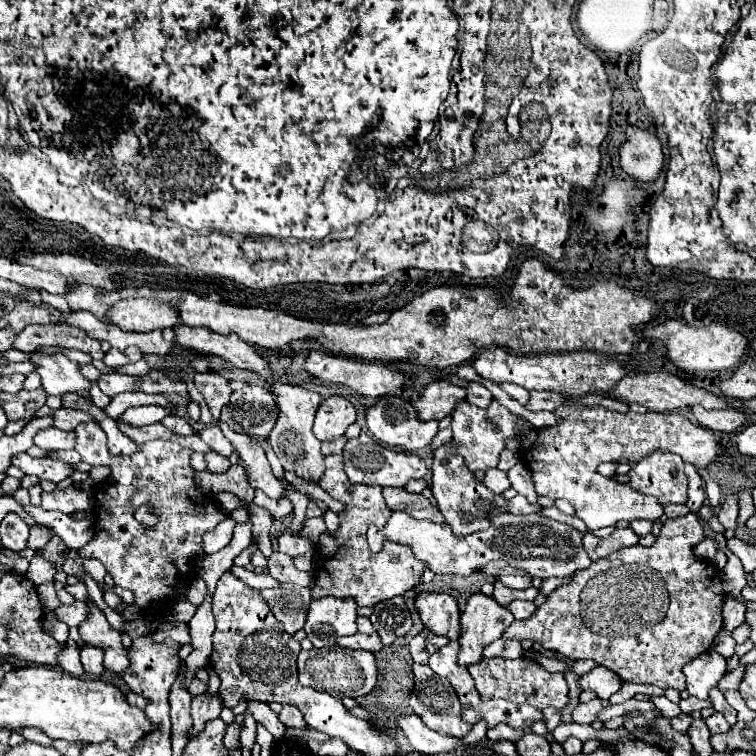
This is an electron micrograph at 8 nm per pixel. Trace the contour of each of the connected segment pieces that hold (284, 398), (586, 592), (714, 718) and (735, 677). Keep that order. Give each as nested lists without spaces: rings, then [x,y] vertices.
[[[263,367],[259,377],[267,385],[271,385],[271,391],[275,395],[275,403],[279,407],[279,417],[277,417],[277,423],[275,423],[271,435],[269,435],[269,445],[273,447],[273,451],[279,457],[285,471],[293,469],[301,477],[309,477],[309,479],[319,481],[325,463],[323,463],[323,455],[321,455],[321,441],[315,437],[311,427],[313,427],[313,415],[319,409],[323,397],[311,389],[305,389],[303,385],[281,383],[279,379],[273,377],[273,371],[269,367]]]
[[[695,513],[669,519],[663,523],[661,535],[653,547],[627,547],[619,553],[611,553],[611,557],[605,557],[603,561],[593,561],[579,573],[573,573],[571,581],[547,595],[547,601],[539,605],[529,619],[513,621],[503,637],[527,637],[531,641],[539,641],[543,649],[559,651],[569,659],[593,659],[597,665],[609,667],[621,679],[631,683],[651,683],[661,689],[673,687],[677,691],[685,691],[683,665],[711,649],[723,623],[721,607],[725,591],[721,587],[719,571],[693,557],[693,545],[703,539],[705,531]]]
[[[713,713],[711,717],[705,719],[705,723],[707,723],[707,727],[709,727],[711,733],[725,733],[731,727],[721,713]]]
[[[739,665],[735,671],[727,673],[721,681],[719,681],[719,689],[725,691],[725,689],[737,689],[739,687],[739,681],[743,679],[743,673],[745,673],[745,665]]]

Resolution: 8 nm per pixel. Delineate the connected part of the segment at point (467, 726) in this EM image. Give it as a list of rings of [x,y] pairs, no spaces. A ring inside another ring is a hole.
[[[413,665],[413,675],[415,675],[415,687],[411,693],[411,709],[415,715],[419,715],[423,719],[423,723],[429,729],[435,729],[443,735],[453,735],[453,737],[465,737],[471,731],[471,723],[463,721],[461,717],[461,703],[459,697],[455,693],[455,689],[451,689],[451,683],[443,683],[441,677],[437,673],[433,673],[433,669],[429,665]]]

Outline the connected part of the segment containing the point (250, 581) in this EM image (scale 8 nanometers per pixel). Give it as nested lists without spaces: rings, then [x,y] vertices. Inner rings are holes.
[[[232,566],[232,571],[236,577],[239,577],[245,584],[253,587],[257,590],[266,588],[277,588],[280,587],[281,583],[276,579],[272,578],[268,574],[257,574],[255,572],[242,572],[237,570],[236,566]]]

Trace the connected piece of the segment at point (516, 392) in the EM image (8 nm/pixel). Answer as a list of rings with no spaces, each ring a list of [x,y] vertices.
[[[500,383],[499,386],[516,401],[520,403],[520,400],[528,400],[529,391],[525,388],[518,386],[514,383]]]

